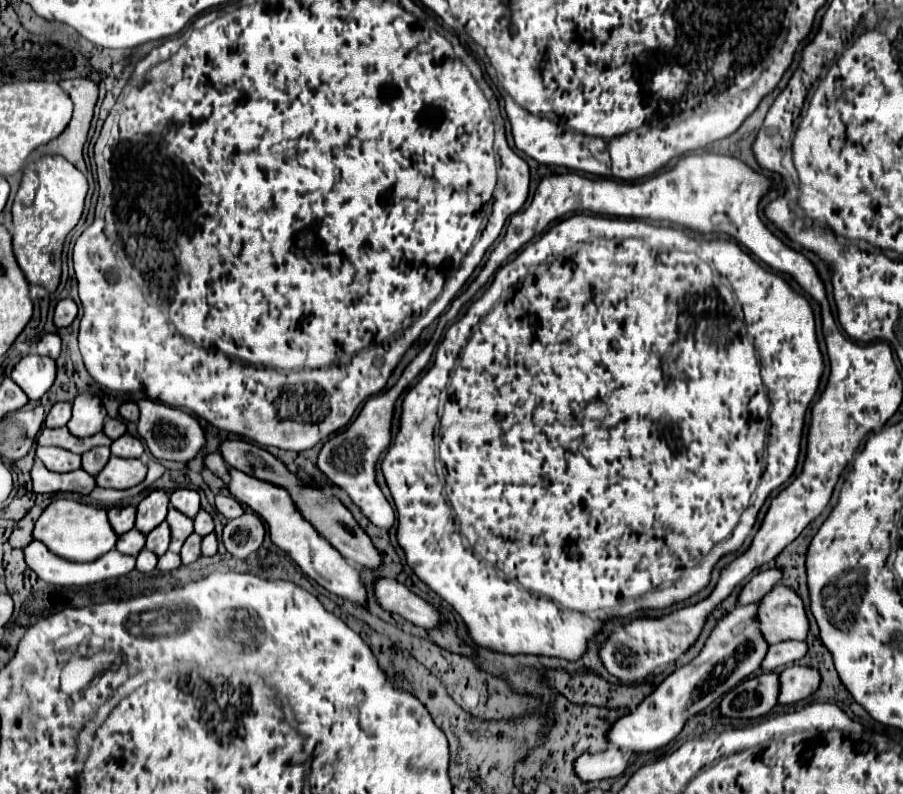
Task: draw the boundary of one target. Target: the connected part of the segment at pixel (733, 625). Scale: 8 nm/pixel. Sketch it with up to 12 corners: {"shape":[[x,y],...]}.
{"shape":[[756,604],[736,606],[700,654],[620,716],[606,742],[662,750],[760,668]]}

